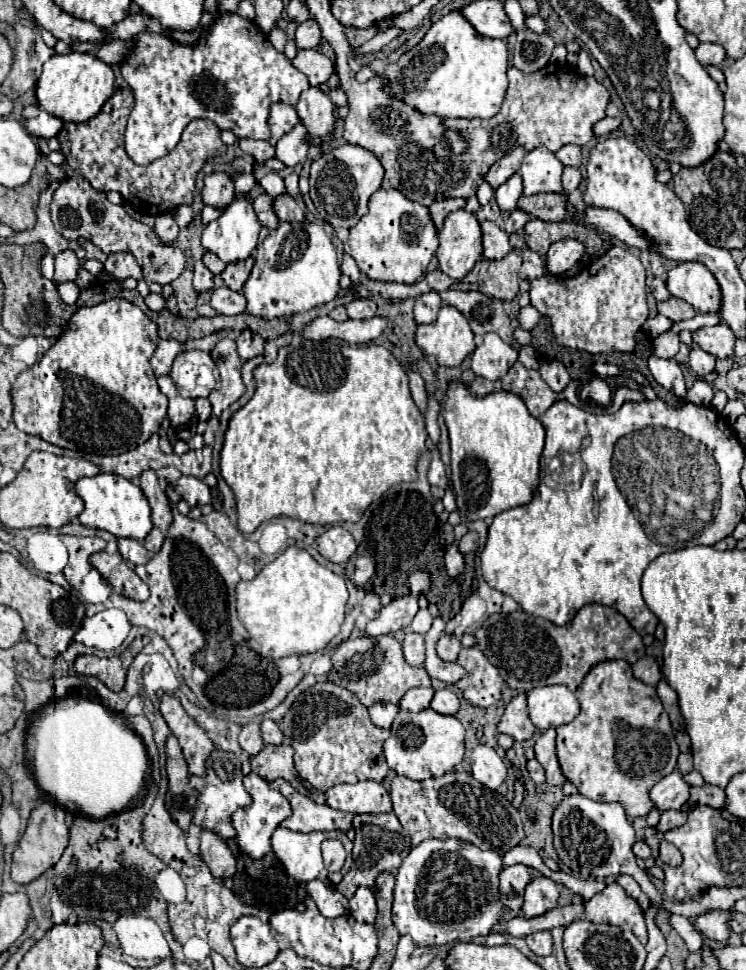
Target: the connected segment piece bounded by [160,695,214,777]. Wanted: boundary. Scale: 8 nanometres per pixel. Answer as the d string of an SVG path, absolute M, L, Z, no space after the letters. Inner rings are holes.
M164 695L160 699L160 713L182 747L184 759L188 763L188 771L192 775L204 777L206 775L204 761L210 755L210 751L214 749L208 735L186 715L180 701L170 695Z

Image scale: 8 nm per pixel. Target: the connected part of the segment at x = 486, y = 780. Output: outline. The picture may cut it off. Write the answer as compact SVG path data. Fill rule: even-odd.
M478 745L472 751L472 777L478 779L488 789L498 789L506 779L506 765L496 749L488 745Z

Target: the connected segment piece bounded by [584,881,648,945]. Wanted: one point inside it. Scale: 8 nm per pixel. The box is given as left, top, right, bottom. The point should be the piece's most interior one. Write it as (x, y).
(614, 906)

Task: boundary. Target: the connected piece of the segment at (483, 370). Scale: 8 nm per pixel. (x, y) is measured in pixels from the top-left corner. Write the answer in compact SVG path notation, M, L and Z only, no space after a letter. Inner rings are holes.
M486 333L484 343L472 353L472 371L484 379L502 379L516 359L518 353L510 345L506 345L496 333Z

